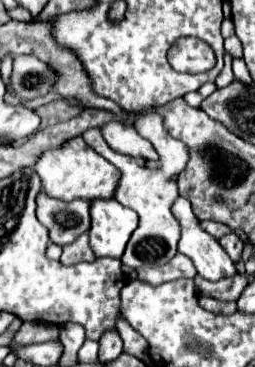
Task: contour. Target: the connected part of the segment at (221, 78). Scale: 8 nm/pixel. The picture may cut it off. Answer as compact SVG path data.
M224 55L224 61L226 61L226 65L224 65L224 69L222 69L222 73L216 77L216 87L218 89L224 89L224 87L228 87L232 81L234 81L234 73L232 73L232 55Z

